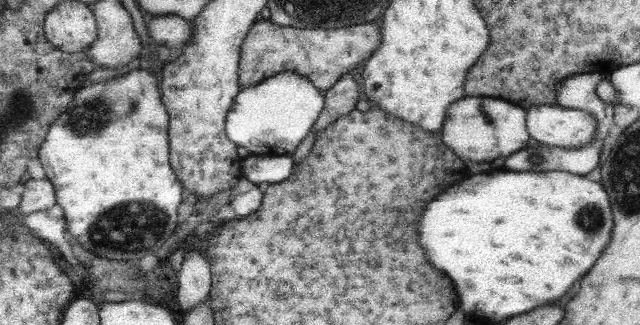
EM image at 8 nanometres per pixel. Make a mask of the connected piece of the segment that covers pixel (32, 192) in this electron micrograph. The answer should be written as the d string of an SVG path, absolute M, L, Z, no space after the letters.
M29 178L22 188L18 214L26 216L31 212L45 211L52 208L55 201L55 192L48 179Z

